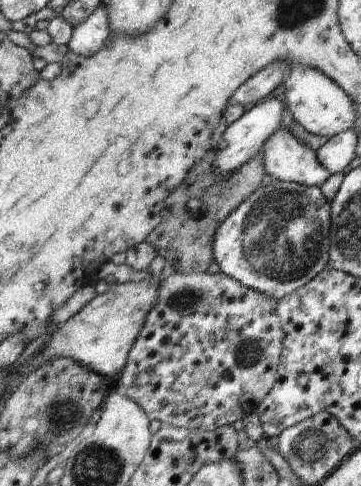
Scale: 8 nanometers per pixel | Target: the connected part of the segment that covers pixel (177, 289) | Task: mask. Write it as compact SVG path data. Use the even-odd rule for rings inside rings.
M192 272L189 274L174 273L159 283L157 302L146 314L145 322L134 340L128 354L126 365L120 372L116 392L135 401L149 417L150 421L158 420L177 428L196 428L202 431L212 431L216 428L232 425L234 421L243 419L245 415L256 411L259 403L269 394L275 382L277 367L281 362L284 332L281 328L281 319L278 317L277 300L259 291L254 291L242 285L237 279L224 272L210 274L208 272Z

